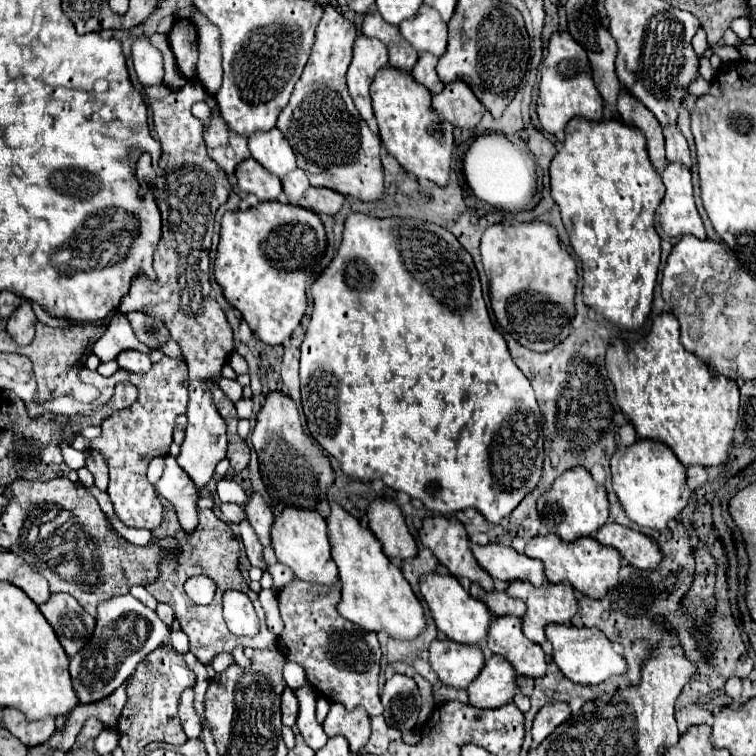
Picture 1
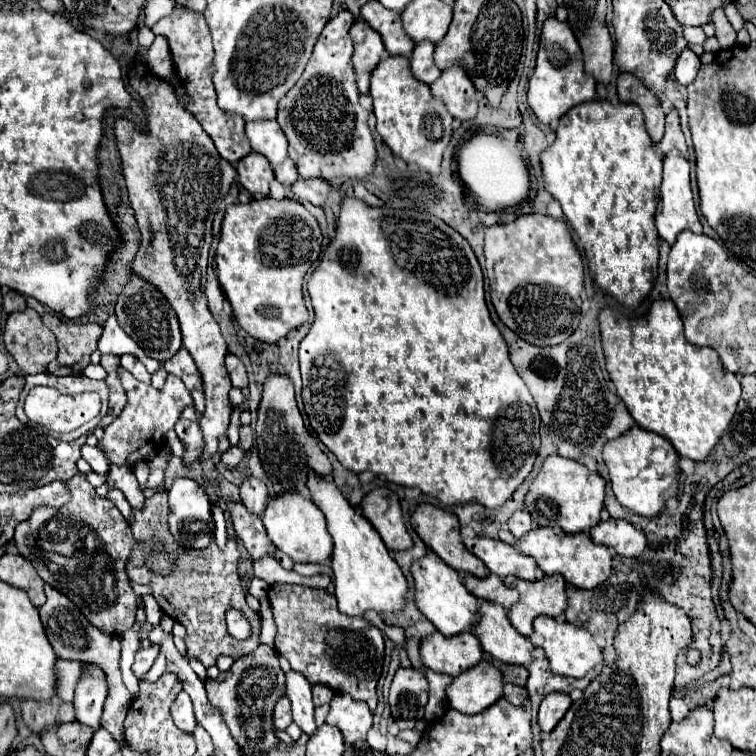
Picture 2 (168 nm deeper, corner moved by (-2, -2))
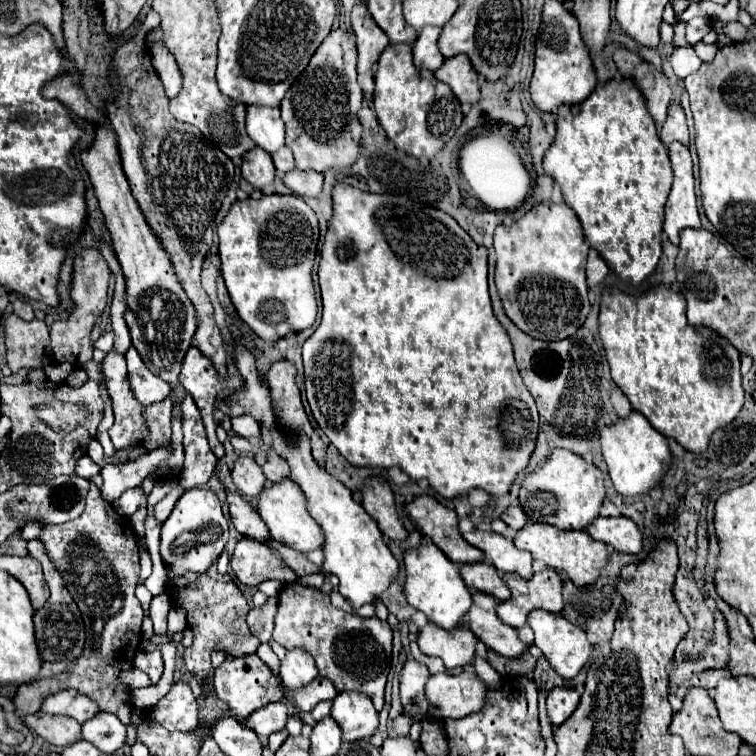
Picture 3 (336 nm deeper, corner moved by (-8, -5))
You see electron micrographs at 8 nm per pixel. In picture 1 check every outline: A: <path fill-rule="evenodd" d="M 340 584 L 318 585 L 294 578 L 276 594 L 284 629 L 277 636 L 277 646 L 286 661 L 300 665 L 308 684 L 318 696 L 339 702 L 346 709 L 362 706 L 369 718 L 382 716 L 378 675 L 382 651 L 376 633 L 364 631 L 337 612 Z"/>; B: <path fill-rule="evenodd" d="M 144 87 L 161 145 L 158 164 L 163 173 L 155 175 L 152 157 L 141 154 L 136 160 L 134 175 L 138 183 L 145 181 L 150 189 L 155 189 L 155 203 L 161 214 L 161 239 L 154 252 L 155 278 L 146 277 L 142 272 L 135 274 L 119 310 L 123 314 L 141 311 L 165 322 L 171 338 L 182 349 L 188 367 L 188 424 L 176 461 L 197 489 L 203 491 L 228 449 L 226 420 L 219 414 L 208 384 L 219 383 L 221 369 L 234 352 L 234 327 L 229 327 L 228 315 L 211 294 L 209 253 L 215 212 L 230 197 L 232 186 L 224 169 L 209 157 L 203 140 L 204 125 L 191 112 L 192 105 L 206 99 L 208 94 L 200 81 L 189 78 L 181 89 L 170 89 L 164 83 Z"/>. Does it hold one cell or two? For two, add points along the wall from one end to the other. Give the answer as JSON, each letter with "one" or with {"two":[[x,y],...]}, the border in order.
{"A":"one","B":"one"}

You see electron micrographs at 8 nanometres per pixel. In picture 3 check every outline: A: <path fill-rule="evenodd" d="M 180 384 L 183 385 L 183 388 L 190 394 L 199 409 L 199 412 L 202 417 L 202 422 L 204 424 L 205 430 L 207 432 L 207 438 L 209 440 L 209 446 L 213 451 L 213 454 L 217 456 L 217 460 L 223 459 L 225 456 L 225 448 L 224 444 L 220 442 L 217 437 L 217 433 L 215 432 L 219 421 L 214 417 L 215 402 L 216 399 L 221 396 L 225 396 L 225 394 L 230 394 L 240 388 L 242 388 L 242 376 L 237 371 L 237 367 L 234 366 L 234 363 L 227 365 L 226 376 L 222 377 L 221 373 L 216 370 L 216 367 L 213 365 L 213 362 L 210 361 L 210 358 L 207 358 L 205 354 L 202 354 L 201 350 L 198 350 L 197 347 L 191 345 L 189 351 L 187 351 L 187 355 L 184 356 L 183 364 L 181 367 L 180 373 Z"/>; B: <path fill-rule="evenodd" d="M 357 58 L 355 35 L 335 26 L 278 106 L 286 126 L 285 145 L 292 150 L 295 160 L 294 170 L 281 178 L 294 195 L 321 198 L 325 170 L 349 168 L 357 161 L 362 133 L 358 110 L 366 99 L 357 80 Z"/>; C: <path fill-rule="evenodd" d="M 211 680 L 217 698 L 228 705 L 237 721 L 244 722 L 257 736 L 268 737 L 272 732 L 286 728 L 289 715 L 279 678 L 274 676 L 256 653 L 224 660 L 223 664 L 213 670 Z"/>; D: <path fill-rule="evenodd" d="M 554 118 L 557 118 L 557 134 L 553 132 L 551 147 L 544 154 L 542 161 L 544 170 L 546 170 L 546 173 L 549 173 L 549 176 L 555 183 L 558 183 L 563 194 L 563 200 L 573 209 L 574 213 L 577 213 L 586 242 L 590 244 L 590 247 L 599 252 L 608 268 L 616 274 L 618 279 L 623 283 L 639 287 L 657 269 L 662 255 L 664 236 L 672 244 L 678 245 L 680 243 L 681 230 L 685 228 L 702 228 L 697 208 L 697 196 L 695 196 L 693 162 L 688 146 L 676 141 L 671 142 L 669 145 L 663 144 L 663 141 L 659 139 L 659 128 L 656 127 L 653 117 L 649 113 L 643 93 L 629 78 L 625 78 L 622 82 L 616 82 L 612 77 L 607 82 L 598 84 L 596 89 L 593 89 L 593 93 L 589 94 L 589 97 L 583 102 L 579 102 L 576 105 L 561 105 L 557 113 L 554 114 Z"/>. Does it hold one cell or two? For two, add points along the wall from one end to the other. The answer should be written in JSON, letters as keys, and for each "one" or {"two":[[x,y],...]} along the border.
{"A":"one","B":{"two":[[295,167],[299,169],[315,169],[324,174]]},"C":{"two":[[283,700],[273,701],[255,709],[242,721]]},"D":{"two":[[668,145],[667,155],[671,164],[673,179],[664,204],[663,236]]}}

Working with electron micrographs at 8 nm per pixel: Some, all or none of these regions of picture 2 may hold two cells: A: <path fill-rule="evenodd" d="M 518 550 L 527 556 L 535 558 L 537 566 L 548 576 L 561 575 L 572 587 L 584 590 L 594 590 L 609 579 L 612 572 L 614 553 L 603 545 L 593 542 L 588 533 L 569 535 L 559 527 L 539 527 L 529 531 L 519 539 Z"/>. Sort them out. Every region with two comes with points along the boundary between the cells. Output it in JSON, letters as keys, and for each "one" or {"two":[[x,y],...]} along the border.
{"A":"one"}

